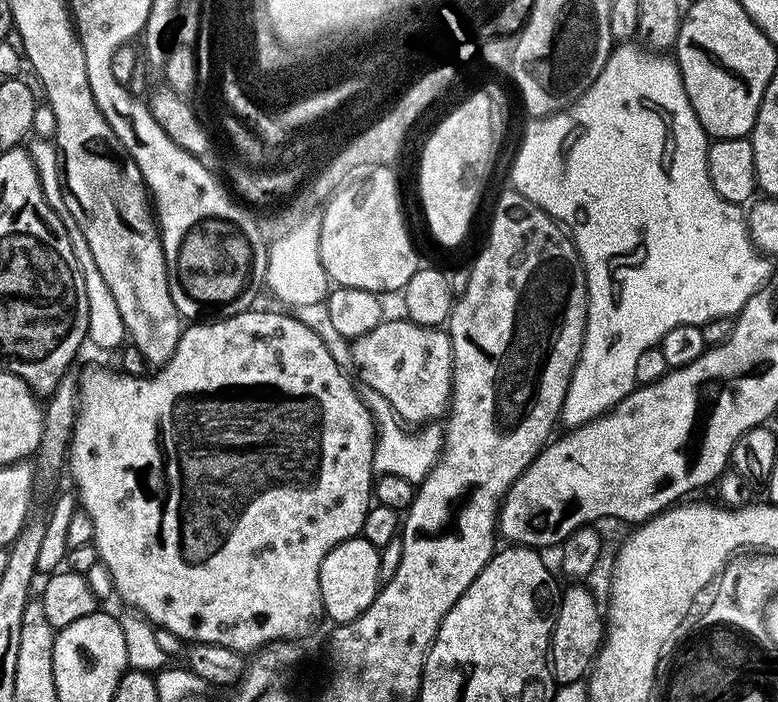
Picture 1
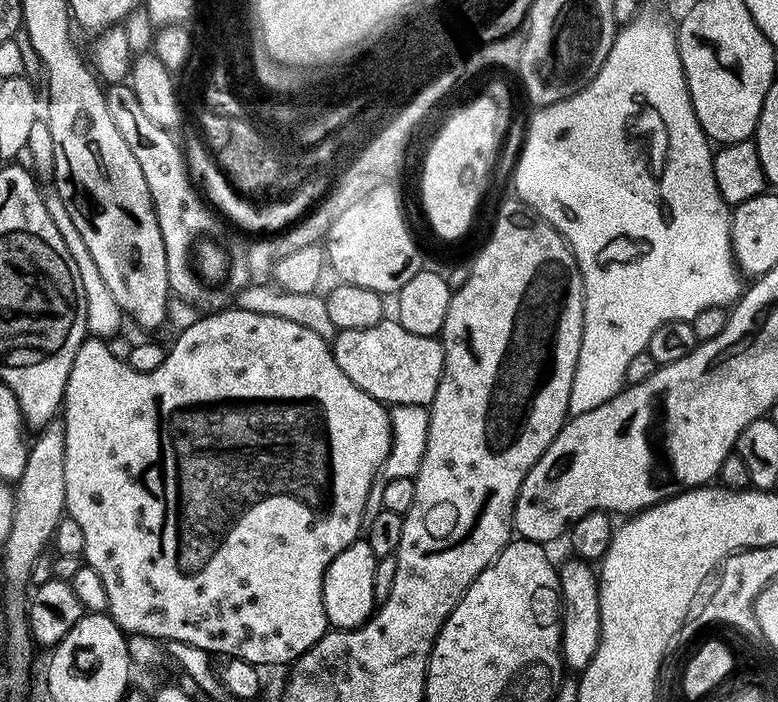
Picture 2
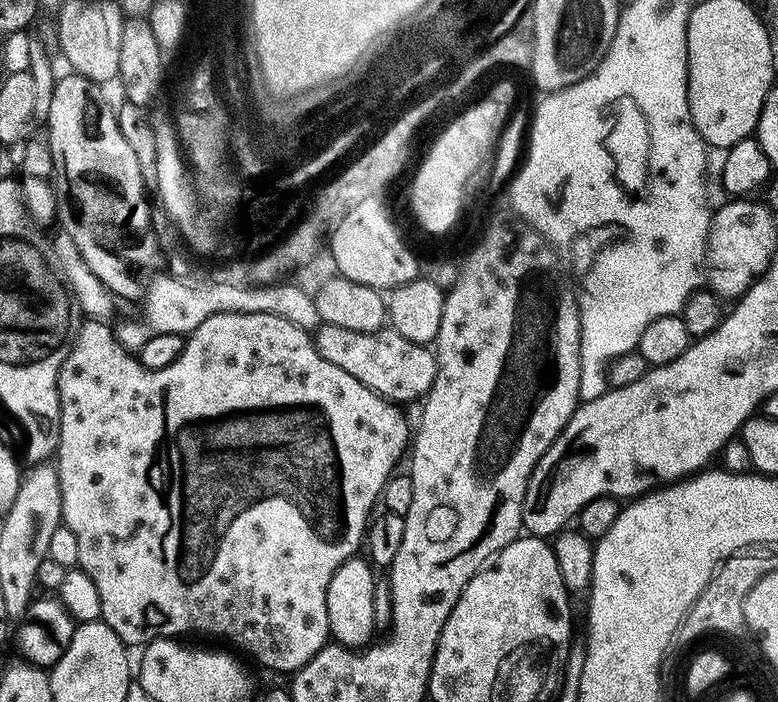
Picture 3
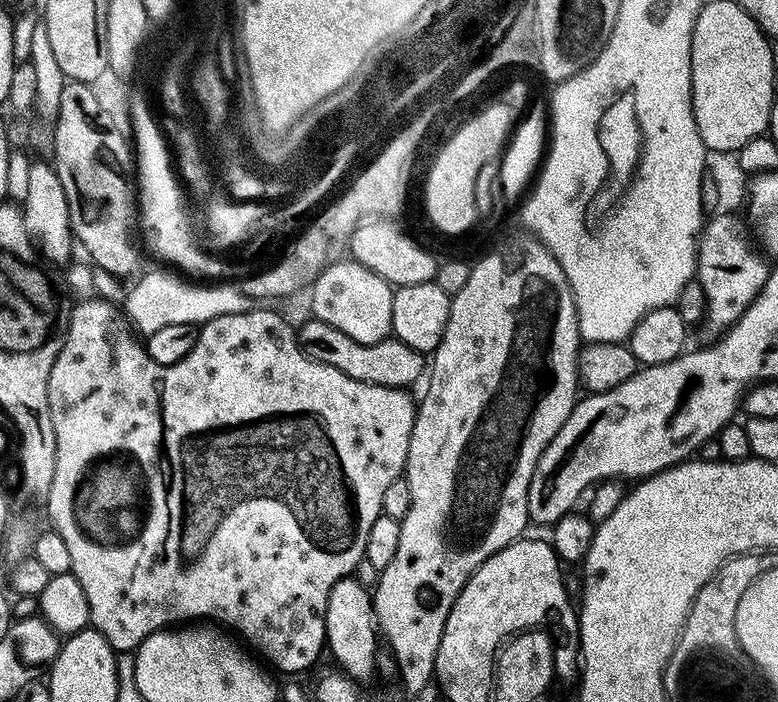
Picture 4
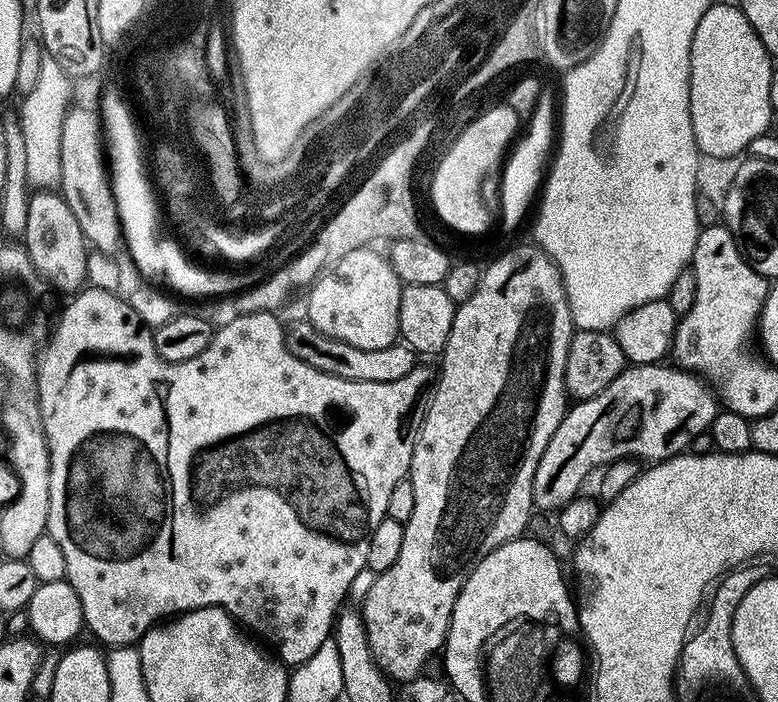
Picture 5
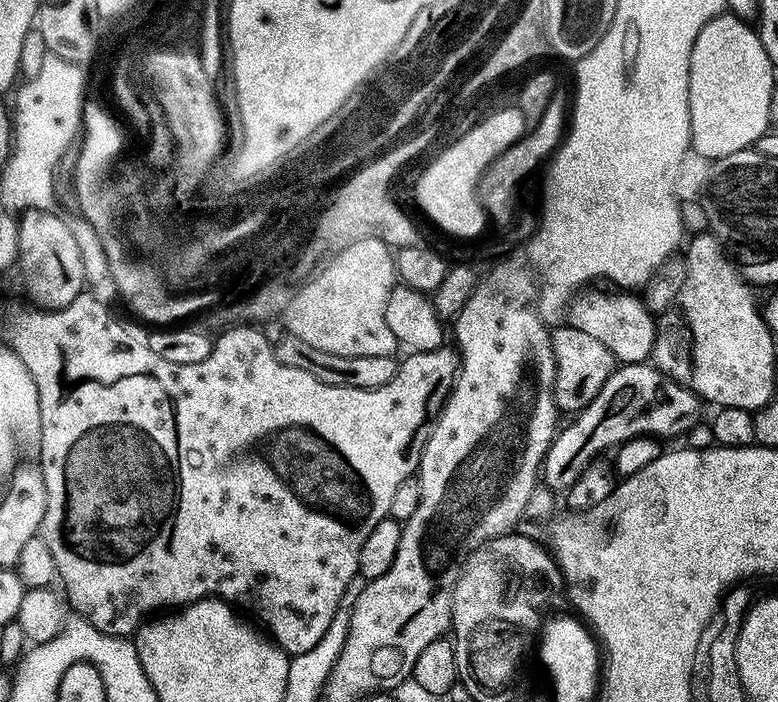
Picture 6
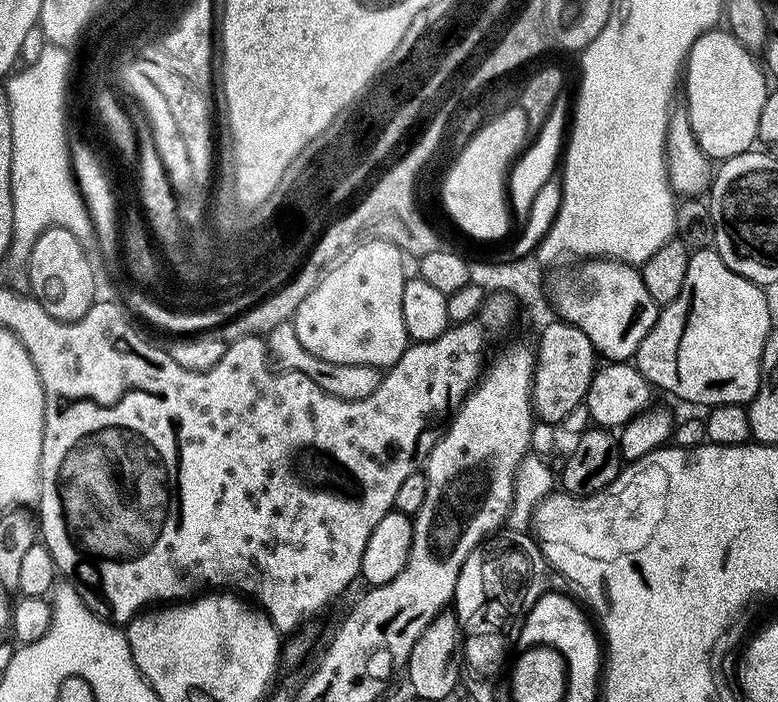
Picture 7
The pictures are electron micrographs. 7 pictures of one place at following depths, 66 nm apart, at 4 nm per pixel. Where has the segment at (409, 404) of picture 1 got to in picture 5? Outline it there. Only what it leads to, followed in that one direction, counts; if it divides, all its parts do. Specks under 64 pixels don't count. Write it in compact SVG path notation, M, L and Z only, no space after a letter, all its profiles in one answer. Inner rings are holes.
M300 318L297 324L287 325L284 341L290 354L306 362L306 366L314 366L314 370L354 382L394 382L398 378L404 378L418 364L417 353L403 342L391 344L382 350L358 350L346 342L338 342L322 334L304 318Z

